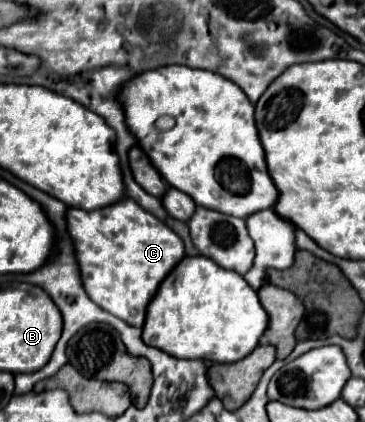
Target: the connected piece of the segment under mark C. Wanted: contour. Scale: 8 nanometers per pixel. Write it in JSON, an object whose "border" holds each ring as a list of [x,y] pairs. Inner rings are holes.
{"border":[[[130,197],[98,211],[68,209],[68,233],[76,245],[80,275],[88,297],[134,327],[144,325],[146,307],[160,283],[186,257],[182,239]]]}

